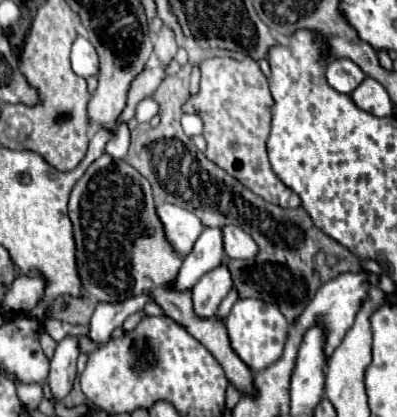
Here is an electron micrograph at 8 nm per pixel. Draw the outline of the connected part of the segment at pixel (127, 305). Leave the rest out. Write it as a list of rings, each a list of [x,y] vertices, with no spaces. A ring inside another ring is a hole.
[[[140,293],[136,297],[126,297],[124,301],[112,303],[98,303],[96,311],[90,321],[90,339],[104,345],[110,341],[110,335],[114,329],[122,327],[122,323],[136,311],[142,311],[146,303],[152,303],[152,297],[148,293]]]

